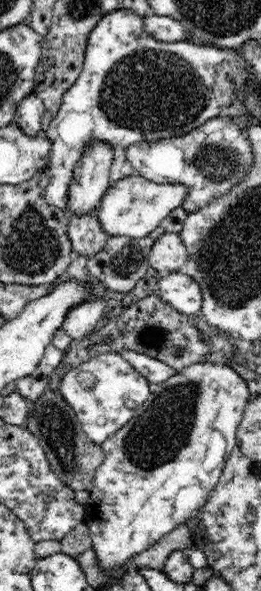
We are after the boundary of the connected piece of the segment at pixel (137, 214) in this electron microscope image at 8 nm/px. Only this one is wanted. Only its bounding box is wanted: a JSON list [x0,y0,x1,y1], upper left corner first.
[97,175,188,238]

